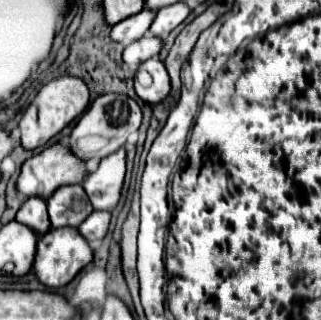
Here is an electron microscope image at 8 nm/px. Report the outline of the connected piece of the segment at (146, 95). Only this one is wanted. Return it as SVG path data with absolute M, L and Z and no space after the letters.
M148 59L138 67L134 89L140 99L154 105L168 97L170 93L170 77L166 73L166 67L160 59Z

